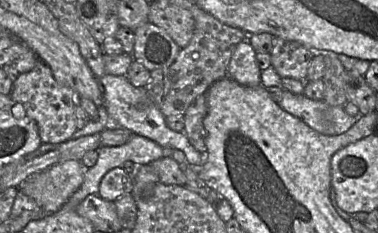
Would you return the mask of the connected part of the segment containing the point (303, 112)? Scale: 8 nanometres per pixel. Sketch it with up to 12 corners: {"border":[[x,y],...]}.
{"border":[[286,90],[278,105],[327,136],[362,116]]}

